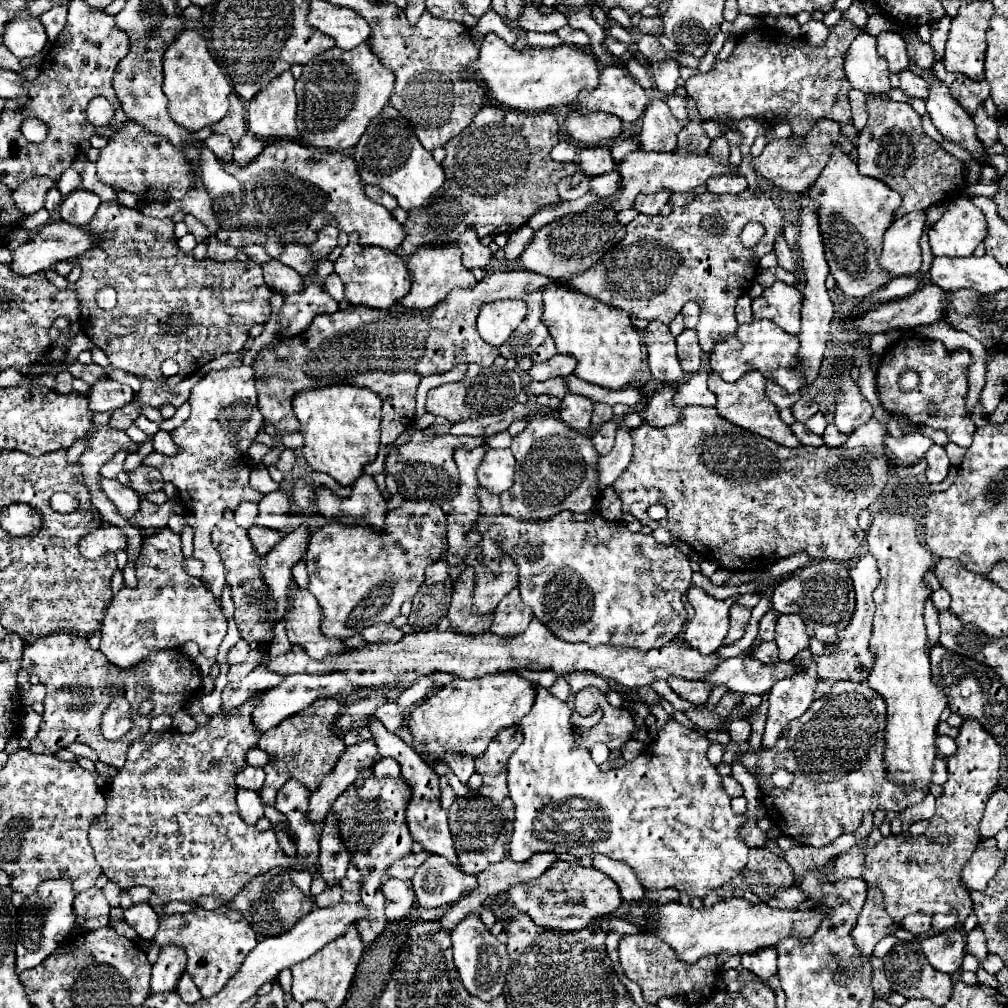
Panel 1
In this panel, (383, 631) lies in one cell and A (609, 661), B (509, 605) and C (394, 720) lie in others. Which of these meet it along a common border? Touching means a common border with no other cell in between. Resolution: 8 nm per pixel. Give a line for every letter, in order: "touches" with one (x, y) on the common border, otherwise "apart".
A: touches (386, 643)
B: apart
C: apart

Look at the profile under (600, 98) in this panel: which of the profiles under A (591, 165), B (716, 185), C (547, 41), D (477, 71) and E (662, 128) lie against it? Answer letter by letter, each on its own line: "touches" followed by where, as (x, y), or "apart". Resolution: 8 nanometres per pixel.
A: apart
B: apart
C: apart
D: touches (587, 90)
E: touches (644, 109)

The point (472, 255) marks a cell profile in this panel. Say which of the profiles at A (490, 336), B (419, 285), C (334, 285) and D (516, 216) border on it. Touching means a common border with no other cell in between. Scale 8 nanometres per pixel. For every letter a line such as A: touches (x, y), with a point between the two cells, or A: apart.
A: apart
B: touches (461, 258)
C: apart
D: touches (465, 230)

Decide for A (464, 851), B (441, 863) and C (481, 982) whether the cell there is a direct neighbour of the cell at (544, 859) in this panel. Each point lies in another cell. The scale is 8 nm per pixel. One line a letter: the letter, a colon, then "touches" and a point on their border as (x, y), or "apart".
A: touches (490, 865)
B: touches (465, 894)
C: touches (463, 918)

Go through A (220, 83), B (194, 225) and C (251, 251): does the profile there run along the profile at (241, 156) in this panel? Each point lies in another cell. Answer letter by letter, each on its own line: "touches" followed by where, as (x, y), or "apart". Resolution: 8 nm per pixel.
A: apart
B: apart
C: apart

